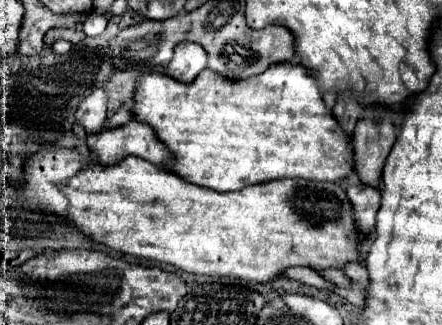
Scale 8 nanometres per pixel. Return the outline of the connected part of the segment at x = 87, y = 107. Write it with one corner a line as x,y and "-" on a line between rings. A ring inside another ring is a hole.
96,88
88,94
76,110
76,120
86,128
88,134
96,134
104,128
106,122
106,92
104,88

